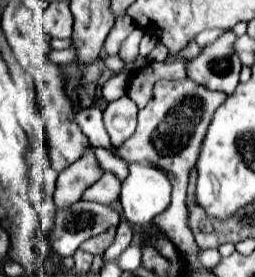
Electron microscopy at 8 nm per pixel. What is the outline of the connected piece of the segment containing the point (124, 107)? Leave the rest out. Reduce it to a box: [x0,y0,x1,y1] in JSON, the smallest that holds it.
[104,96,138,146]

